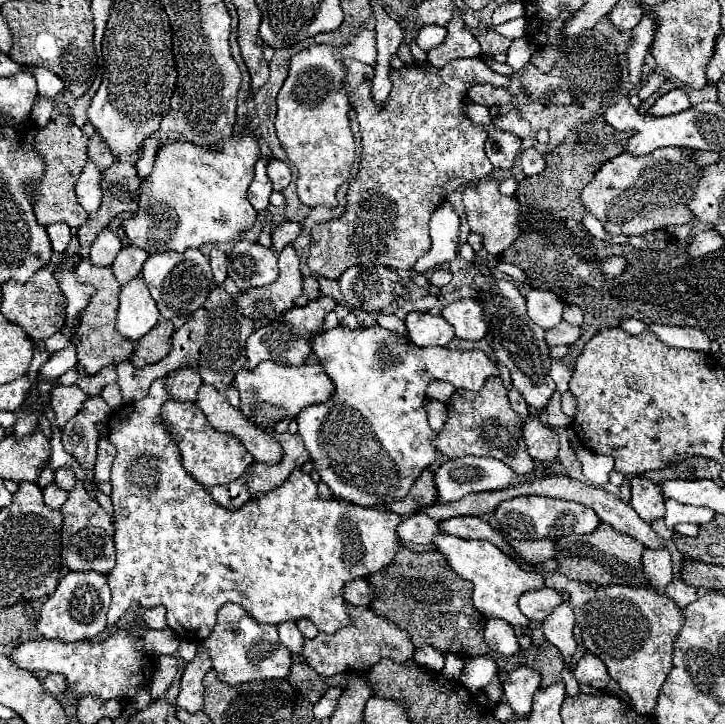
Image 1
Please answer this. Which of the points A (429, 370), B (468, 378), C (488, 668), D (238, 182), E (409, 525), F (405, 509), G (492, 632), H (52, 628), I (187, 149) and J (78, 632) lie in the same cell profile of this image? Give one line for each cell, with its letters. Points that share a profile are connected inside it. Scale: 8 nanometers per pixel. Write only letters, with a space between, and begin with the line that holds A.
A B
C
D I
E
F
G
H J

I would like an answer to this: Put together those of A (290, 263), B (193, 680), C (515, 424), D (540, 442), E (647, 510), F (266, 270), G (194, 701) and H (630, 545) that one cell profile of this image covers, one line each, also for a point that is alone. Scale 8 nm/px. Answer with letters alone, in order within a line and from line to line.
A
B G
C
D
E
F
H

